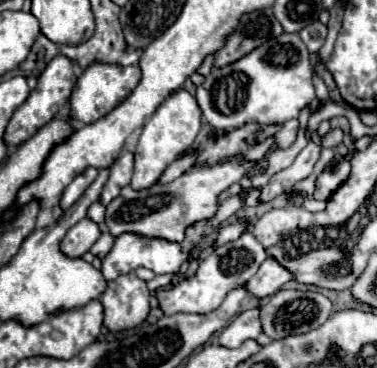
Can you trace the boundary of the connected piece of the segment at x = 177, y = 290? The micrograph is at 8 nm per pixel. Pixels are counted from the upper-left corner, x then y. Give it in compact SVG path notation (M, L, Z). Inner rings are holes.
M241 234L235 242L227 242L223 246L217 246L197 268L193 278L183 280L181 284L167 288L167 290L157 290L157 300L165 316L173 316L177 312L193 312L193 314L209 314L213 312L227 296L229 290L243 286L253 278L253 274L259 270L261 262L267 258L265 248L253 238L251 234Z

